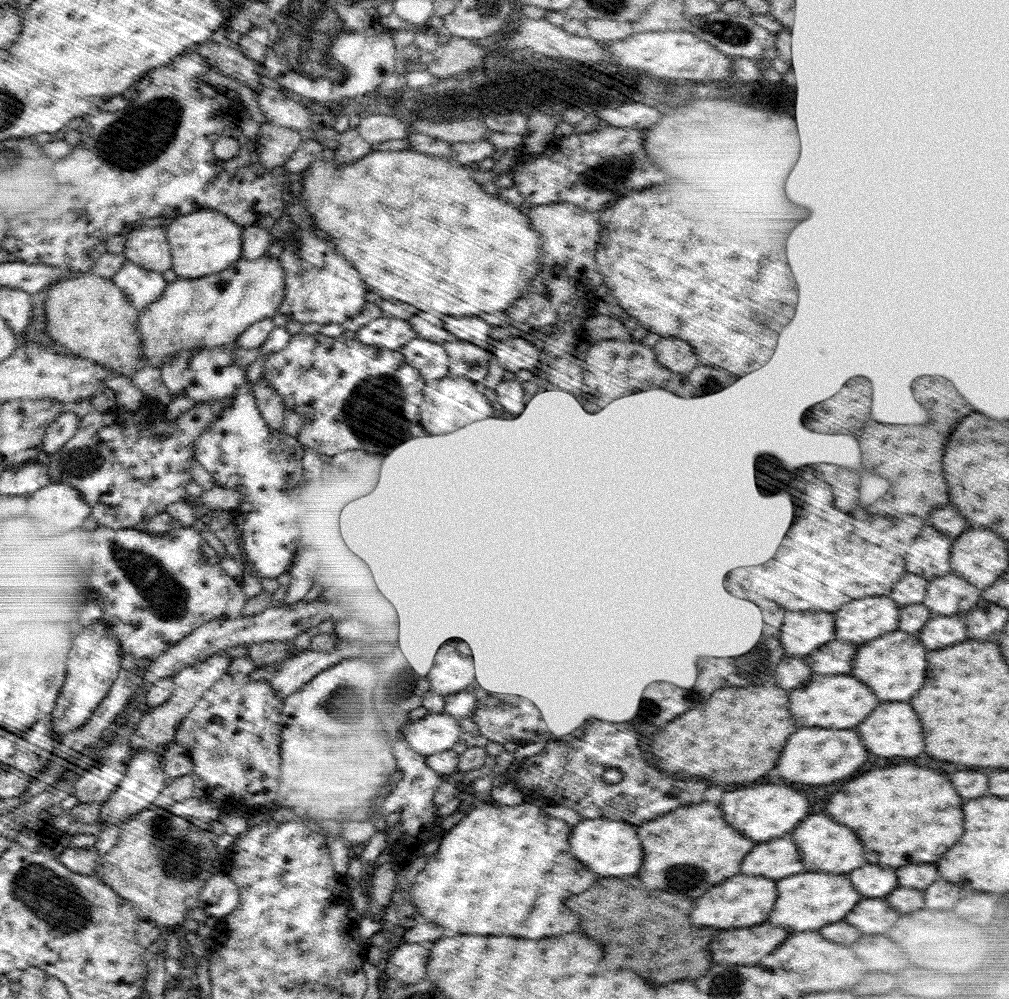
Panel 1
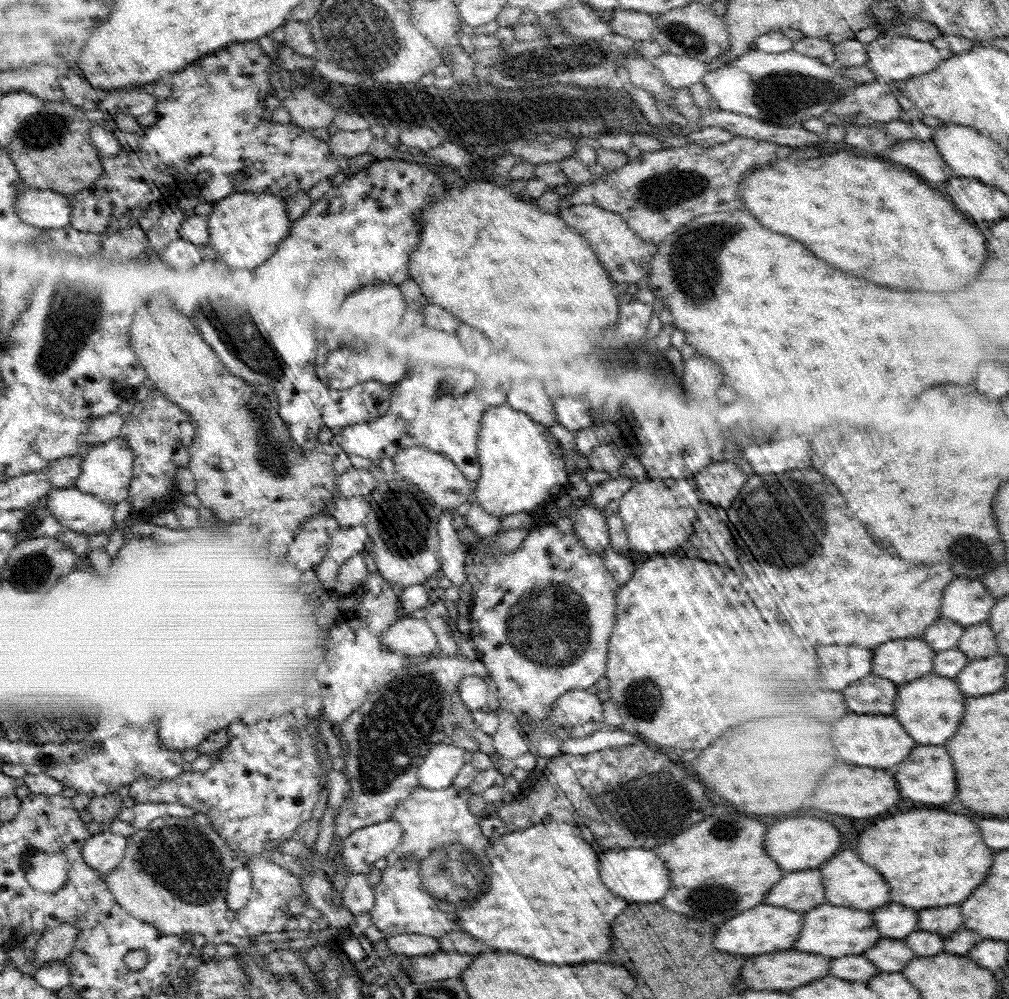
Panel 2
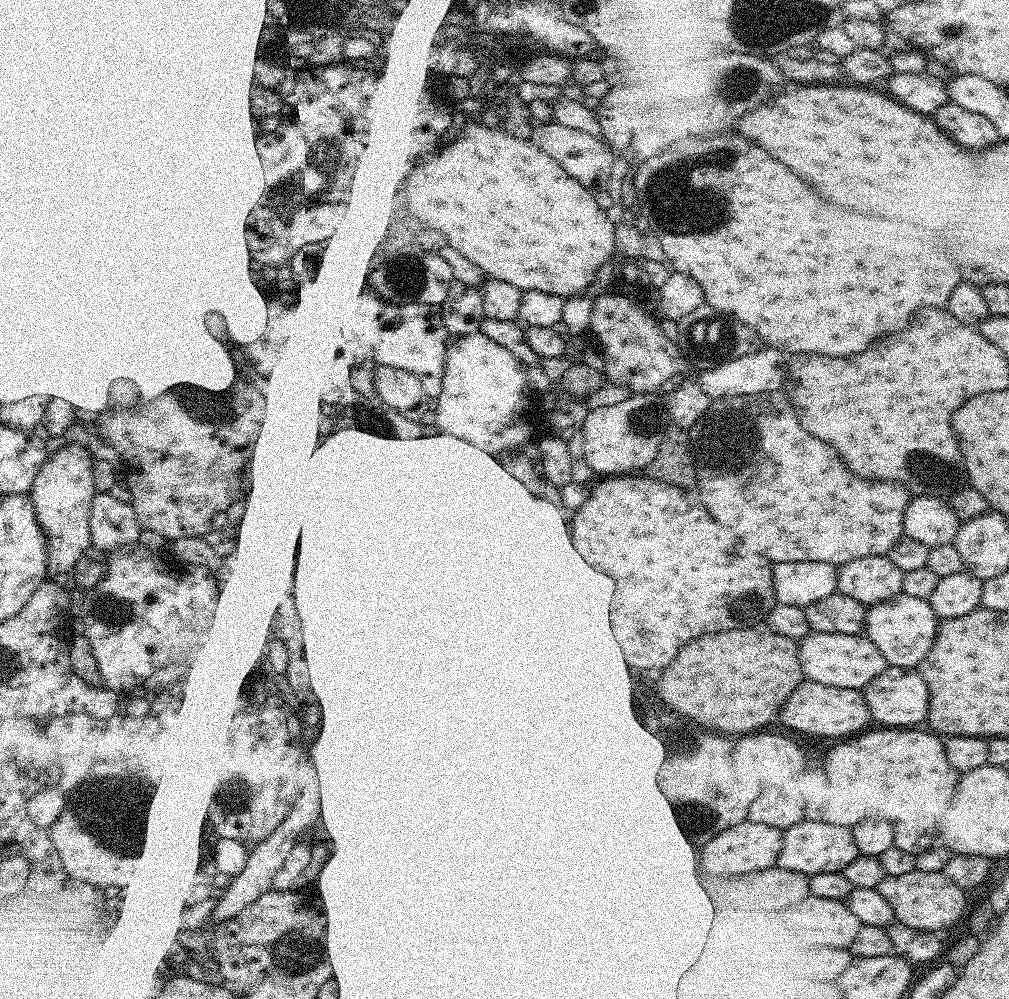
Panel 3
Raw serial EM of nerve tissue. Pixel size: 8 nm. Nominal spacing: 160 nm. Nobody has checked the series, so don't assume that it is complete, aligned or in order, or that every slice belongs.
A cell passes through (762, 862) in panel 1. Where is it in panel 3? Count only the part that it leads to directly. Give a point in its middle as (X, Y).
(784, 807)

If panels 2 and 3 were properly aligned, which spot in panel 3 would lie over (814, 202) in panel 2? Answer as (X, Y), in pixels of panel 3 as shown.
(785, 125)

